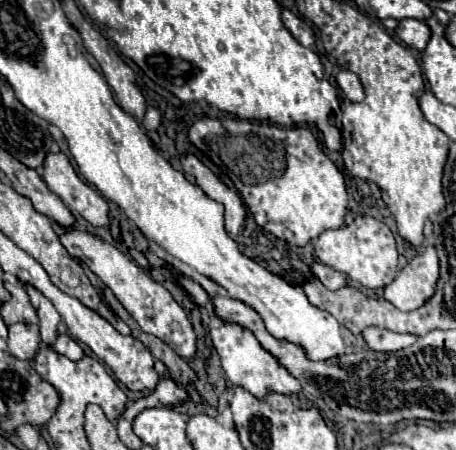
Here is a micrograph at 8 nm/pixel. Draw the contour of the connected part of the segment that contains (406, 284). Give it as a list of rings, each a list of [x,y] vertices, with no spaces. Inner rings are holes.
[[[428,245],[428,247],[426,247],[426,249],[424,249],[424,251],[422,251],[422,253],[420,253],[420,255],[416,255],[416,257],[414,257],[414,259],[412,259],[412,261],[410,261],[410,263],[408,263],[408,265],[406,265],[406,267],[404,267],[404,269],[400,269],[400,271],[398,271],[398,275],[396,275],[396,277],[394,277],[394,281],[392,281],[392,283],[390,283],[390,285],[386,285],[386,287],[384,287],[384,289],[382,289],[382,299],[386,299],[386,301],[390,301],[390,303],[392,303],[392,305],[396,305],[396,307],[398,307],[398,309],[402,309],[402,311],[406,311],[406,309],[412,309],[412,307],[420,307],[420,305],[422,305],[422,303],[426,303],[426,301],[428,301],[428,297],[432,297],[432,293],[434,293],[434,287],[436,287],[436,281],[438,281],[438,257],[436,257],[436,249],[434,249],[434,247],[432,247],[432,245]],[[396,299],[424,299],[424,301],[420,301],[420,305],[400,305],[400,301],[396,301]]]

